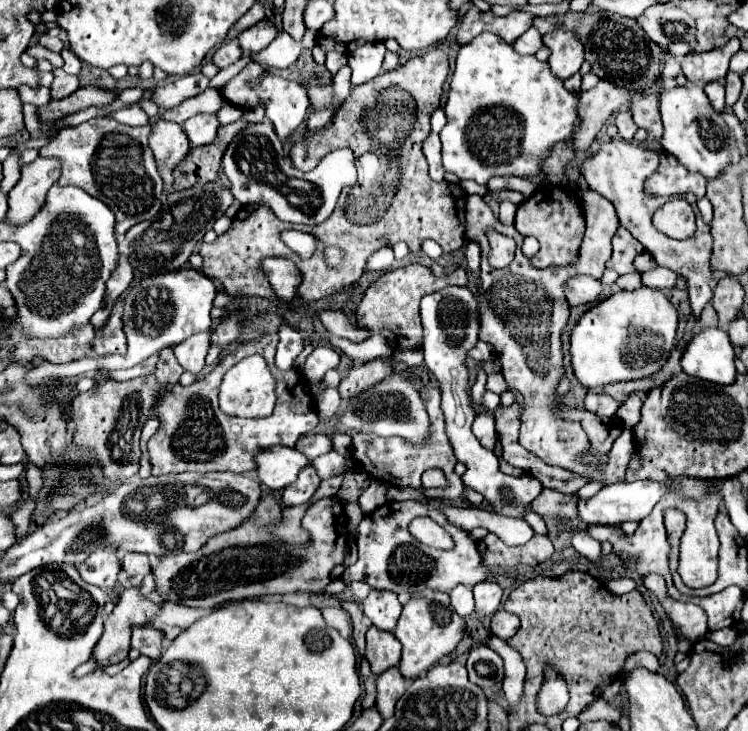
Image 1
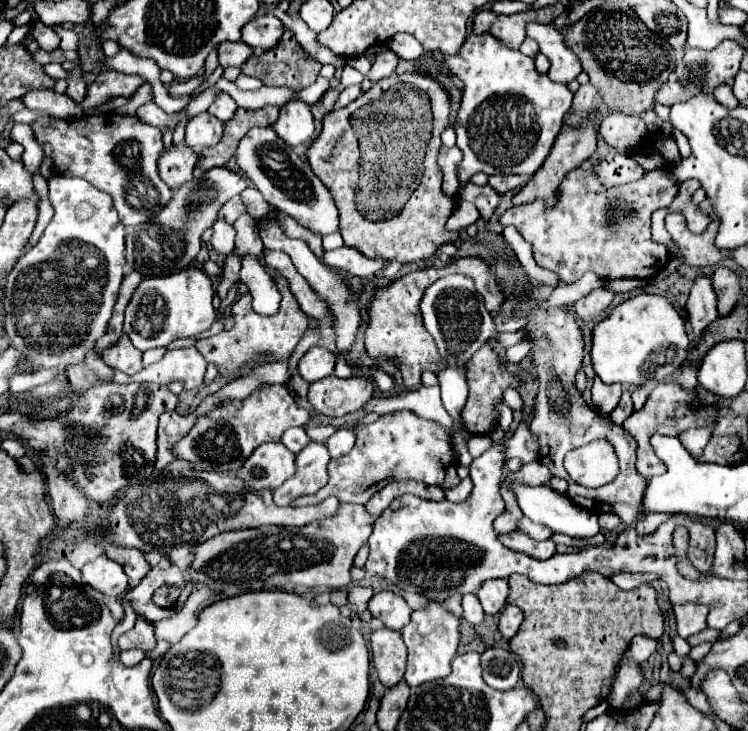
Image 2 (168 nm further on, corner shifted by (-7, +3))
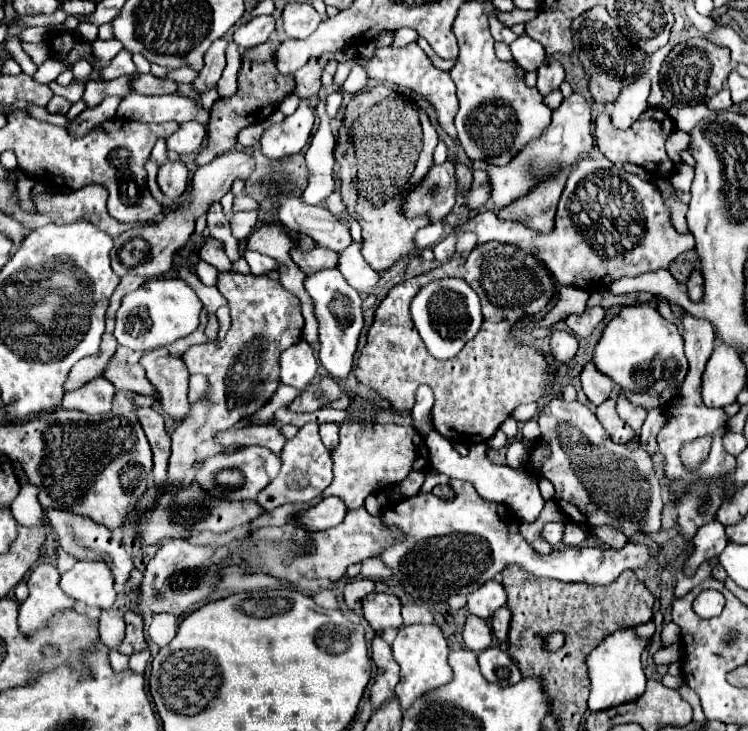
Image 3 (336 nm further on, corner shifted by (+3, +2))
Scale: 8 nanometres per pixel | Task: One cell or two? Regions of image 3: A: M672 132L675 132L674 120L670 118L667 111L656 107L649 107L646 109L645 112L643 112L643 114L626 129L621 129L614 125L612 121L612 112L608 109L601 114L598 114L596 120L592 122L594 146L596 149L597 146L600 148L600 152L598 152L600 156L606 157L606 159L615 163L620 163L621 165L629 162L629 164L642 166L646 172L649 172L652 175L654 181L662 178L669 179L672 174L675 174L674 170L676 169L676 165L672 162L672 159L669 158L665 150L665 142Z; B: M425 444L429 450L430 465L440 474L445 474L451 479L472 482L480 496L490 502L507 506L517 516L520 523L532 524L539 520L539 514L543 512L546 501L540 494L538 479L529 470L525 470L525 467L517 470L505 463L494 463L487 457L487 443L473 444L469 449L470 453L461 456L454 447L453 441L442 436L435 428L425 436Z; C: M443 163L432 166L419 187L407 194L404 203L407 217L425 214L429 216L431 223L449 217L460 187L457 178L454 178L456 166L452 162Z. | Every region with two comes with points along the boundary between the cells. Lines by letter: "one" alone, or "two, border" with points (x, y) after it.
A: one
B: one
C: one

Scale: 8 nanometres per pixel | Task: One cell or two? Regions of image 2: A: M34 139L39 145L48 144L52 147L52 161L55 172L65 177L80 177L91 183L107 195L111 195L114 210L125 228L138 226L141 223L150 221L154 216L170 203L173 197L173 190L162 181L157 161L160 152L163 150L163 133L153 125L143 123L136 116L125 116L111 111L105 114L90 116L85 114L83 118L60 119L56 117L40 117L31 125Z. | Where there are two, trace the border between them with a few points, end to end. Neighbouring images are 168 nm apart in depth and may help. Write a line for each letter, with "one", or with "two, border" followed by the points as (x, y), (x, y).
A: one

